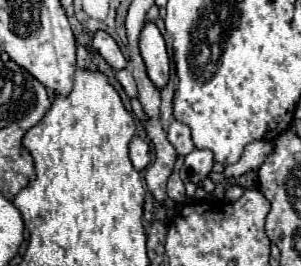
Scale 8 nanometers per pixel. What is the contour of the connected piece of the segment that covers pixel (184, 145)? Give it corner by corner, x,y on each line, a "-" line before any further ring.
175,120
167,130
167,138
169,138
169,142
173,144
173,148
177,150
179,156
187,156
189,152
195,150
193,140
191,140
191,128
183,122

